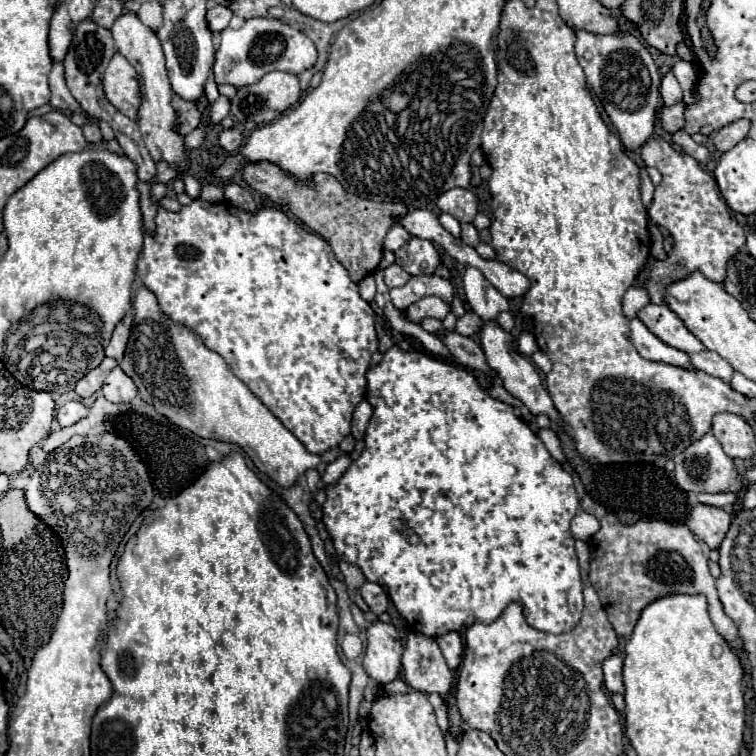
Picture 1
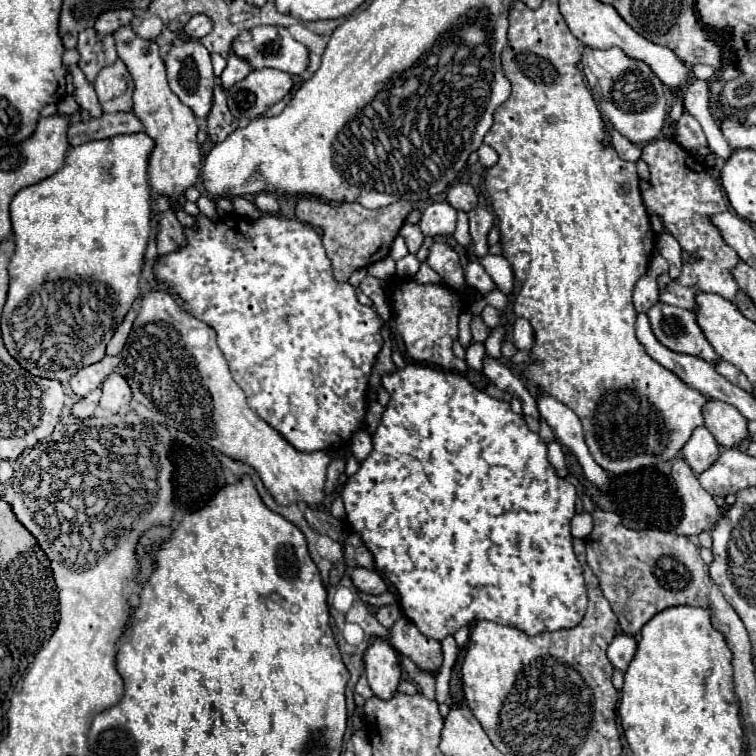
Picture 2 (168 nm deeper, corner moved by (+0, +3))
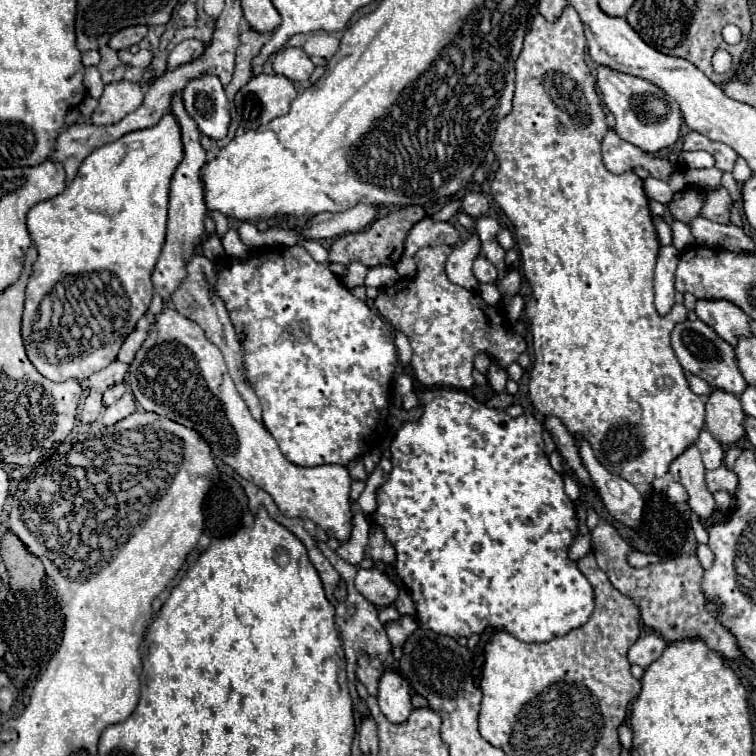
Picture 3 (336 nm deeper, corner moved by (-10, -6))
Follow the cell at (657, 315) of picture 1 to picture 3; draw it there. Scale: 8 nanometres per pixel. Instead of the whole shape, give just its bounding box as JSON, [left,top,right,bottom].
[670,319,746,395]

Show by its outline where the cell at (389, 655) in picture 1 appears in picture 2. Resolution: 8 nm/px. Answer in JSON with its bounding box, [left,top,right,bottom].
[364,638,402,700]

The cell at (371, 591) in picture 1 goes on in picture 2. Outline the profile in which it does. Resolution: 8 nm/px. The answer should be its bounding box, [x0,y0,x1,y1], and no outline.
[352,568,386,594]

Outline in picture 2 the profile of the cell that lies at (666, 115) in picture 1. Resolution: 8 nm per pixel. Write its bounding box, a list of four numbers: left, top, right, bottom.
[674,114,706,150]

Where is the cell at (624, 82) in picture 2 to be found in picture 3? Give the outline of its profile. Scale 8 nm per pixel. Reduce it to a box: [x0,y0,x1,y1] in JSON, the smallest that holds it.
[596,65,682,153]

